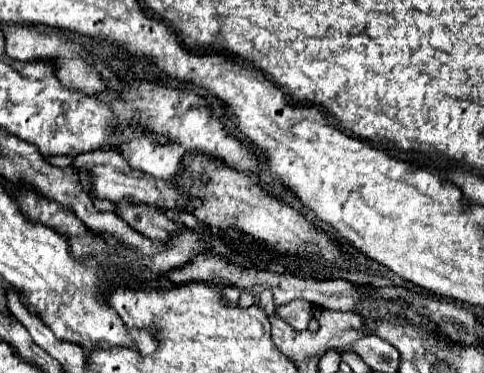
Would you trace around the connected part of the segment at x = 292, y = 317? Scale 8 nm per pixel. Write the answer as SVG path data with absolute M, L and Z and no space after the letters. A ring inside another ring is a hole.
M292 300L284 306L276 308L276 314L280 320L290 324L296 332L302 332L308 328L310 322L310 302L308 300Z

